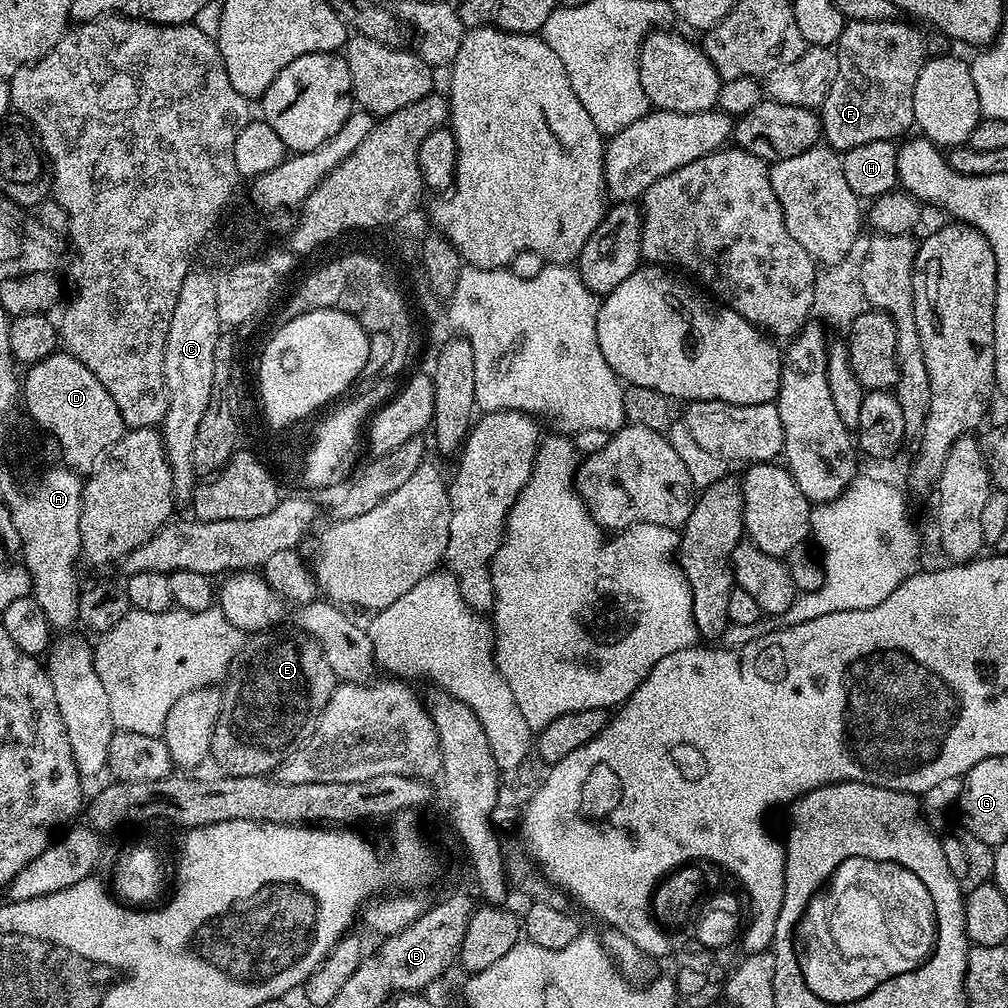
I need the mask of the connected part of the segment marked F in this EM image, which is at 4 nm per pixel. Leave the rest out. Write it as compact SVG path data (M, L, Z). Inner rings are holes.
M904 18L888 21L849 20L845 23L840 40L834 46L838 58L838 78L834 78L830 94L826 94L818 109L823 139L827 147L837 153L849 152L854 146L866 146L866 142L895 141L896 136L908 134L903 132L913 131L916 123L914 86L926 57L921 29L907 22L912 23Z

